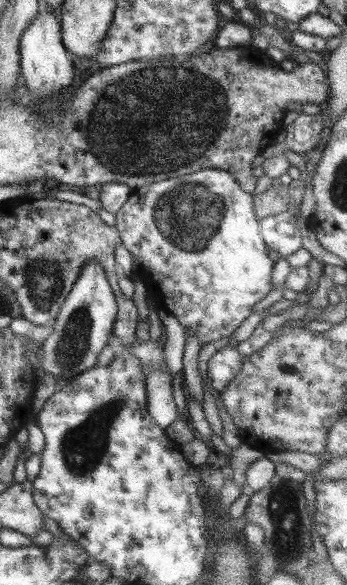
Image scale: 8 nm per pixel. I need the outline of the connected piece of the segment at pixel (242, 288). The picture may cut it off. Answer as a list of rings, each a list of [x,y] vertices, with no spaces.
[[[204,168],[191,174],[177,178],[157,180],[153,184],[141,186],[129,194],[125,204],[114,215],[116,232],[120,236],[120,244],[131,254],[132,259],[137,259],[141,272],[145,276],[144,283],[147,289],[146,294],[152,298],[155,308],[167,310],[173,318],[184,328],[185,334],[193,334],[199,344],[205,345],[211,340],[219,340],[229,336],[249,316],[251,308],[271,290],[271,270],[273,270],[274,257],[270,254],[263,238],[259,234],[258,220],[252,207],[252,195],[245,193],[235,182],[233,176],[225,170],[217,168]]]

